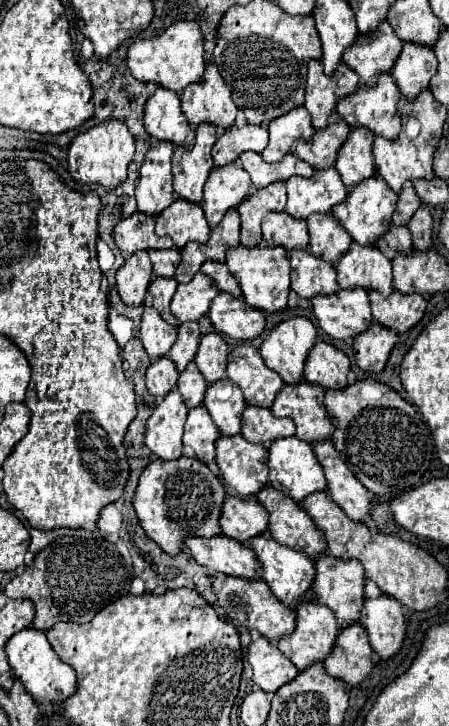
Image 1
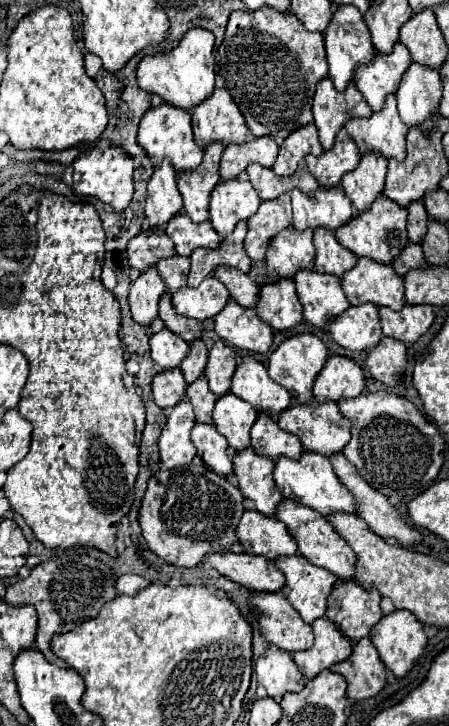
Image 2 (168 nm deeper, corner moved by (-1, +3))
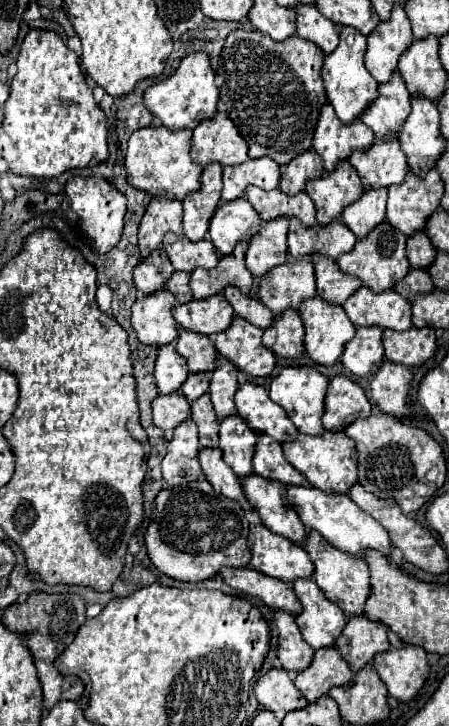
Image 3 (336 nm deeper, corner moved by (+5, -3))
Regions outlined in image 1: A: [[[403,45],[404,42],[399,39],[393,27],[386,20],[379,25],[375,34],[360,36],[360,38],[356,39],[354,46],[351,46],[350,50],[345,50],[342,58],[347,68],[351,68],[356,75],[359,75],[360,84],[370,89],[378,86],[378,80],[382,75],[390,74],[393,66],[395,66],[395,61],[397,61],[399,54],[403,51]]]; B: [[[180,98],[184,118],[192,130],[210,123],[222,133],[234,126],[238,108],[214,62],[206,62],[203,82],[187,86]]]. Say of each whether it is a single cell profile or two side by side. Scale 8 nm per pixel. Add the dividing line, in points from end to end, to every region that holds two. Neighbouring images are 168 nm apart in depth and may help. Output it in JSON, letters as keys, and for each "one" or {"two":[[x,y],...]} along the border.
{"A":"one","B":"one"}

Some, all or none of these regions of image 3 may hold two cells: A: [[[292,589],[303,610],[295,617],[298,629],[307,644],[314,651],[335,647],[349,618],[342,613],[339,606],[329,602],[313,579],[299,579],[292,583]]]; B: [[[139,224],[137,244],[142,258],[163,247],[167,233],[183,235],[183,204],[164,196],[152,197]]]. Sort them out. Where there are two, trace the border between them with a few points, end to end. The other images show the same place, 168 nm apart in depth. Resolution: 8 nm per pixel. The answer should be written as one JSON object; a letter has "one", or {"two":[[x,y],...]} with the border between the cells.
{"A":"one","B":"one"}

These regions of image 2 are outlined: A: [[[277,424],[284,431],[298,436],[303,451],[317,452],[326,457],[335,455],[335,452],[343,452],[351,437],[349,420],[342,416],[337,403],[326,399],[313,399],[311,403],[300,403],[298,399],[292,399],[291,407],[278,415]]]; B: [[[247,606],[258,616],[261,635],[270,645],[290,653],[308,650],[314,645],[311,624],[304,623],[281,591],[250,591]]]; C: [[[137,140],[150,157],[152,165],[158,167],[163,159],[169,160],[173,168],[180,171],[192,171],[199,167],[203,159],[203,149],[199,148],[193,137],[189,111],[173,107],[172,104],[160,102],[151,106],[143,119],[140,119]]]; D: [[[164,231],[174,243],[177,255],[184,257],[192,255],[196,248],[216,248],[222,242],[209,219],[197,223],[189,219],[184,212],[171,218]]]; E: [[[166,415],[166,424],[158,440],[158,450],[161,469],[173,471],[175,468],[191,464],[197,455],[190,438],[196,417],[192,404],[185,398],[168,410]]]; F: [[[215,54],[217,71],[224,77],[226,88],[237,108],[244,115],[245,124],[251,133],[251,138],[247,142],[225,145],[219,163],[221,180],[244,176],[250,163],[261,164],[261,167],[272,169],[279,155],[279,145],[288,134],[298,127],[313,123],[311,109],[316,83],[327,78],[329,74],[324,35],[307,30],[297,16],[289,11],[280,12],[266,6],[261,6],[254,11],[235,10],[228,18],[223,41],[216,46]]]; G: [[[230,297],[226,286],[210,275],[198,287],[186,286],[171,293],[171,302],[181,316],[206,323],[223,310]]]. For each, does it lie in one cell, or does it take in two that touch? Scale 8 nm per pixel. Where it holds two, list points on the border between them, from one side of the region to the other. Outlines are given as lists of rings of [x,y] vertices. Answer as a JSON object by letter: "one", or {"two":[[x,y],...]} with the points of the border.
{"A":"one","B":"one","C":"one","D":"one","E":"one","F":{"two":[[251,137],[267,134],[279,144]]},"G":"one"}

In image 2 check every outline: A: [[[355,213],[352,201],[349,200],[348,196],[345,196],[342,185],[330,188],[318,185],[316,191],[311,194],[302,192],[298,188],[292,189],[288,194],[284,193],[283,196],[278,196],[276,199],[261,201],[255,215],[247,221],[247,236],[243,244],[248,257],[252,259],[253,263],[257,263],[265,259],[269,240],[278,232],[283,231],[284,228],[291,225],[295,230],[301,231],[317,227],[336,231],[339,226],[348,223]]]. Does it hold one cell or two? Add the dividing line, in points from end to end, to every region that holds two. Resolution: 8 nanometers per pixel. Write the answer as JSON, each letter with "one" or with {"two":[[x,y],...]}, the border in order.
{"A":{"two":[[288,193],[292,211],[291,225]]}}

